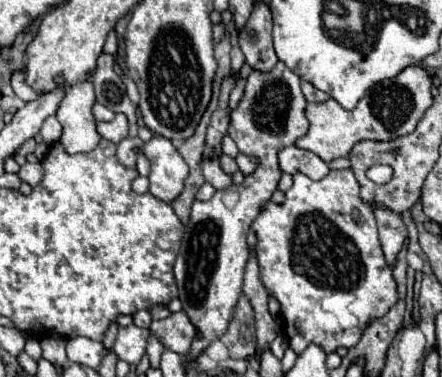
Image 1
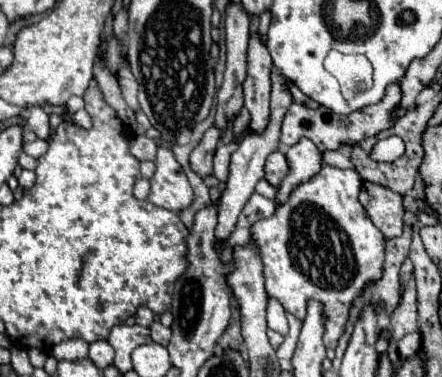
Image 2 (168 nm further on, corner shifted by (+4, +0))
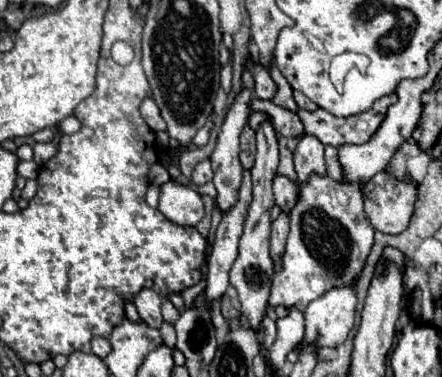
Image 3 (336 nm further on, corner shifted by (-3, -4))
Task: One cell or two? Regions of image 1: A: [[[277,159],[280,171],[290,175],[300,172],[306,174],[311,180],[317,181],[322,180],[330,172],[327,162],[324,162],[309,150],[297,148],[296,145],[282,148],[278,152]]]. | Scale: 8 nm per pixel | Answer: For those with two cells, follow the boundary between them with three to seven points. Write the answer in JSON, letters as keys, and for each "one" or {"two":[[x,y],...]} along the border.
{"A":"one"}

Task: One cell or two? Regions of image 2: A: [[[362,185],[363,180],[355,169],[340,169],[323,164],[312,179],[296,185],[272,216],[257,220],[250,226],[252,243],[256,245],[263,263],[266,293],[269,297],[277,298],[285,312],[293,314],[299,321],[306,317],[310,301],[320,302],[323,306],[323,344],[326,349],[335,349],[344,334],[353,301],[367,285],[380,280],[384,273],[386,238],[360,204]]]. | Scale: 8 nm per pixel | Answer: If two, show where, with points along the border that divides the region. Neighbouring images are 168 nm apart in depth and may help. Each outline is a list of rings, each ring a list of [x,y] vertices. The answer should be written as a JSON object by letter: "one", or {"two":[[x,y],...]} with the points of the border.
{"A":"one"}

